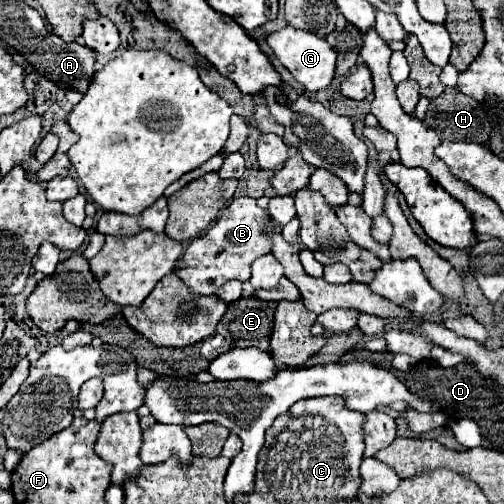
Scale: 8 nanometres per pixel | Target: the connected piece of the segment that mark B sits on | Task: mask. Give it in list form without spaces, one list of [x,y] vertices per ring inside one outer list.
[[[234,198],[212,228],[188,244],[186,252],[178,258],[174,272],[196,294],[214,294],[228,280],[248,280],[250,264],[272,250],[272,234],[268,232],[270,222],[272,218],[254,198]]]

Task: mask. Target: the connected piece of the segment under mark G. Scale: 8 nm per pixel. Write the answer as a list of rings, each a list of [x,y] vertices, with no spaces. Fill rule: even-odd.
[[[286,26],[278,32],[272,32],[266,42],[270,44],[270,48],[274,50],[276,58],[282,62],[284,68],[288,68],[292,72],[292,76],[308,90],[308,92],[316,92],[316,90],[324,90],[330,80],[334,78],[334,68],[336,68],[336,52],[328,46],[328,42],[324,38],[318,38],[312,32],[306,30],[298,30],[292,26]]]

